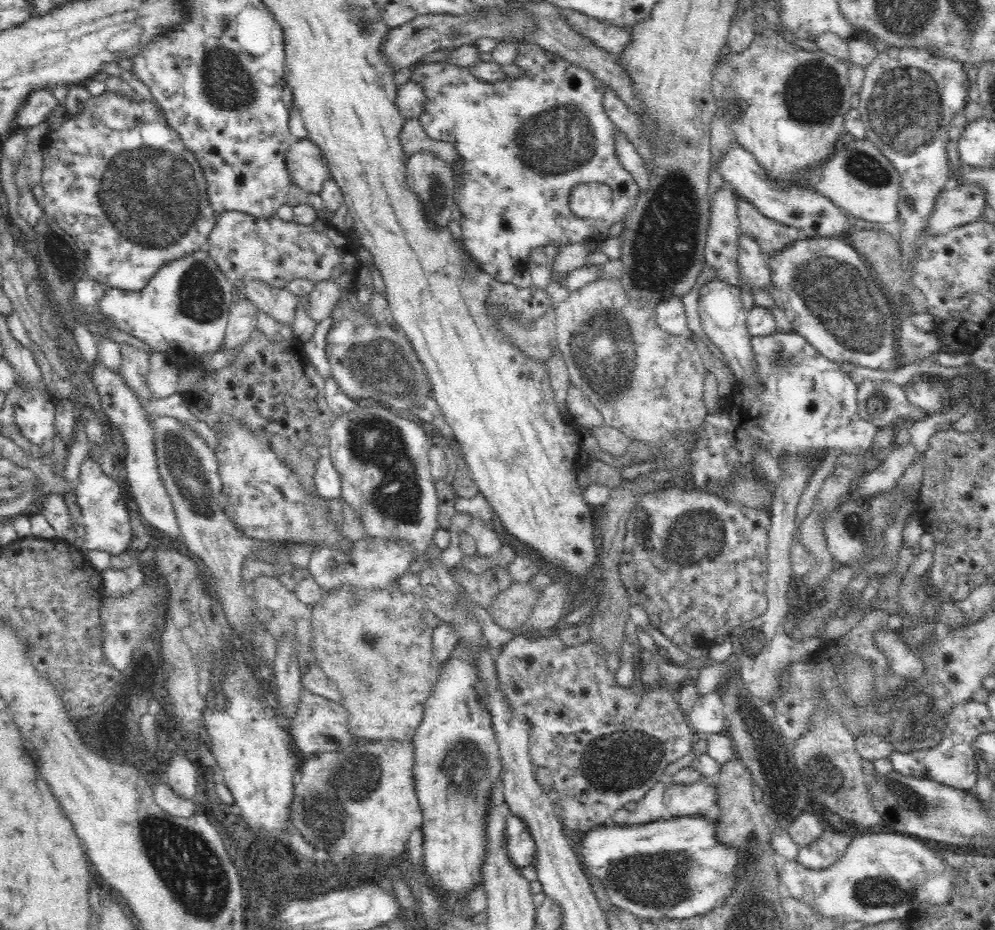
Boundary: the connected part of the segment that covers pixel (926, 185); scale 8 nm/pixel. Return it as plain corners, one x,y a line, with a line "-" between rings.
886,47
865,68
865,77
859,92
859,113
867,126
867,136
876,148
892,163
899,178
898,217
892,230
901,252
901,266
904,280
914,283
916,264
920,256
920,240
923,238
939,194
952,184
950,170
950,133
956,116
968,108
968,93
971,82
966,70
967,64
956,57
940,56
928,47

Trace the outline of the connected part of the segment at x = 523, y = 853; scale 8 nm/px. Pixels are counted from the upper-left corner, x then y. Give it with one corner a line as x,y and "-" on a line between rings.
514,812
508,814
508,841
514,863
520,870
530,867
537,853
537,843
528,820

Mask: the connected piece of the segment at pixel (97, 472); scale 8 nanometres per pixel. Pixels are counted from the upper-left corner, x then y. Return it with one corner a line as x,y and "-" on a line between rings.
87,458
81,469
81,477
75,482
75,493
85,525
83,552
102,549
113,555
124,553
131,545
133,537
121,481
105,472
92,458

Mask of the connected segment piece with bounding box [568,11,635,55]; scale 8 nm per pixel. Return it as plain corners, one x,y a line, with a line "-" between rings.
569,11
568,21
600,47
608,49
615,55
622,55
634,42
634,25
631,24
618,25
580,11

